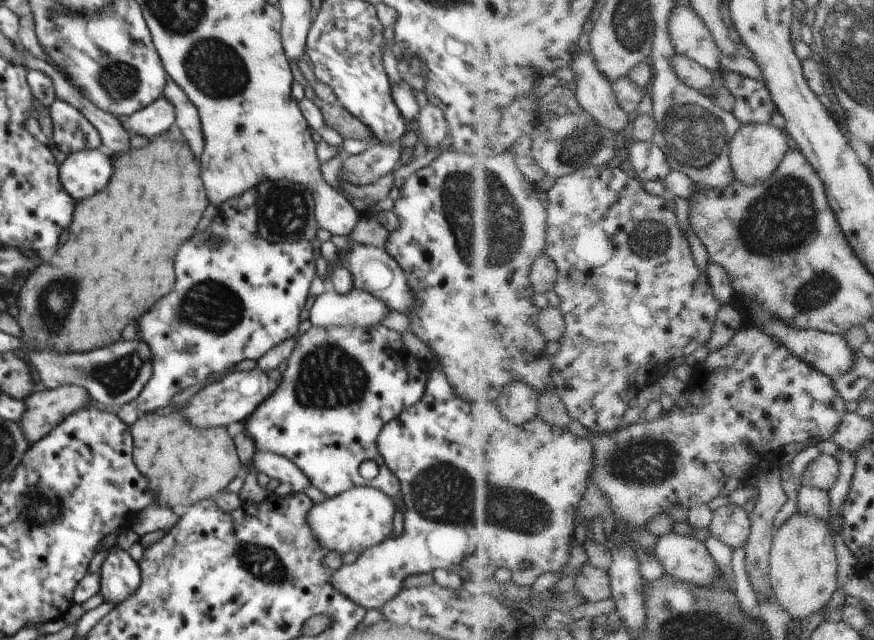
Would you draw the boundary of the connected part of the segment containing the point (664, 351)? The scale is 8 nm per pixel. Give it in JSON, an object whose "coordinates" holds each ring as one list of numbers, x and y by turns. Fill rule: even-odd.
{"coordinates":[[589,166,574,171,572,174,557,177,557,182,548,192,549,197,549,236,547,237,548,253,559,266,559,279,556,292,562,302,560,310,566,322,566,332,560,338,561,351,555,354,556,366,554,378,556,379,557,392,566,404,567,410,573,420,580,422,596,435,613,435,622,429,622,418,630,410,632,400,642,392,645,386,650,386,656,381,663,380,678,365,684,364,694,352,702,346,707,346,713,337,717,318,724,304,714,294,708,274,702,272,694,260,694,252,690,240,684,234,678,218,678,204,669,196,657,197,646,190,645,183,632,178,622,168,604,166]]}

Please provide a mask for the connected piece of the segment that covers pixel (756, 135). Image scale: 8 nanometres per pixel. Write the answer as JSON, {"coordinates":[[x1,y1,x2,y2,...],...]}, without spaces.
{"coordinates":[[772,123,743,125,732,141,731,159,736,179,748,186,764,183,774,176,790,149,790,140,786,138,784,131,782,132,782,129,773,126]]}

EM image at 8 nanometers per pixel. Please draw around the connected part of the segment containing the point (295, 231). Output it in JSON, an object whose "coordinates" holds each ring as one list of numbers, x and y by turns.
{"coordinates":[[280,179,272,182,261,182,256,188,259,192,257,200,257,232,260,233,260,237,268,236,268,238,265,239,271,243,300,241,313,242,316,238,316,230,318,226,315,217,315,200,307,186,286,179]]}

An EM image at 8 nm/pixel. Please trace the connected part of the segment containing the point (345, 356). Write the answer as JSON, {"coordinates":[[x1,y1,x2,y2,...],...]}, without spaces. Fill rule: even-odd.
{"coordinates":[[382,323,372,325,368,328,362,327,311,327,296,343,292,354,287,358,288,364,286,364,286,370,282,372,282,379,279,385,275,386,273,392,269,397,264,399,254,412,244,420,244,430,248,433,248,436,252,438,256,451,268,451,275,455,280,455,291,460,306,474,310,479,311,485,324,492,326,498,332,498,338,496,338,494,344,491,350,490,352,487,374,487,381,490,384,494,394,498,398,496,400,498,401,486,396,475,386,466,382,455,379,453,376,441,379,438,382,427,390,422,393,418,396,418,404,409,409,409,410,406,415,405,425,393,427,385,428,374,426,374,426,359,422,362,422,359,418,360,408,348,402,343,401,333,389,329],[364,460,373,460,376,462,379,468,378,475,373,479,364,479,358,467]]}

